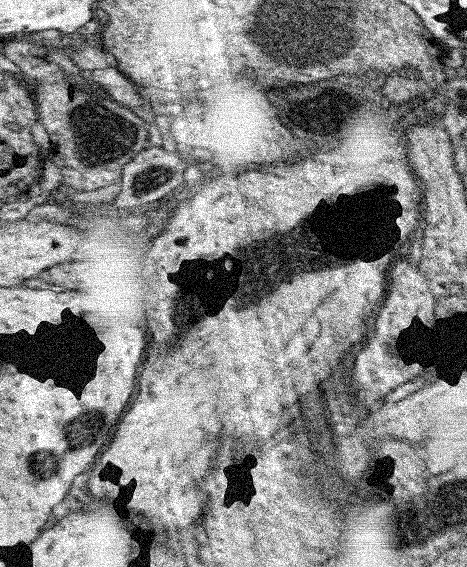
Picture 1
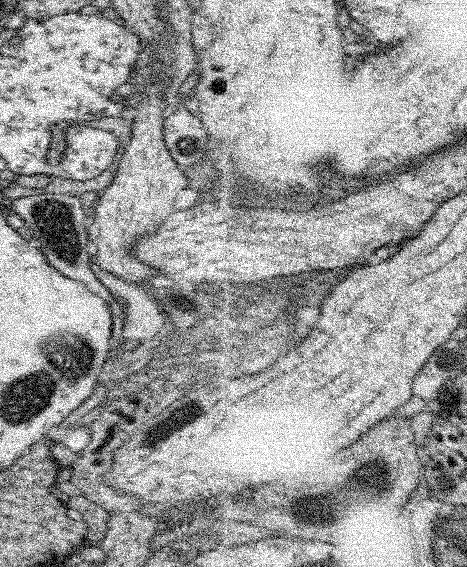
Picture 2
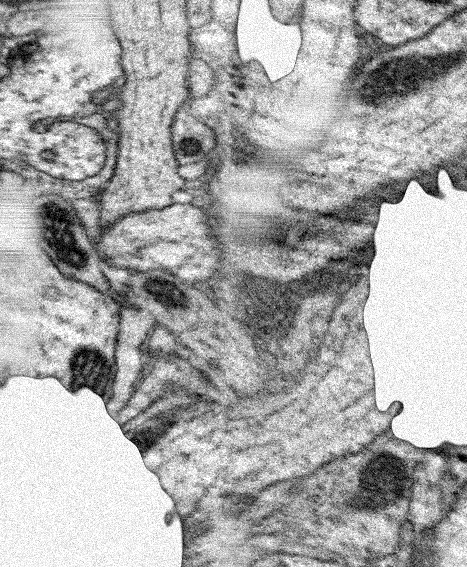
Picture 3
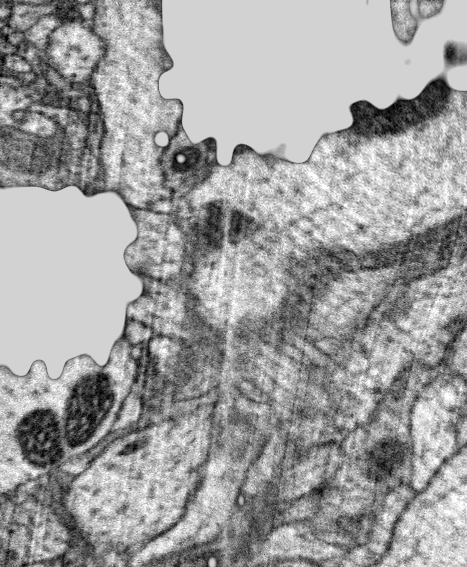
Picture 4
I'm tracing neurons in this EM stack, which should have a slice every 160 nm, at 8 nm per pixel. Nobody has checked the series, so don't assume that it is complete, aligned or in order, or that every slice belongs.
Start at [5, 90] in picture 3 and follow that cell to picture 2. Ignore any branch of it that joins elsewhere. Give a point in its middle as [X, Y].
[56, 69]

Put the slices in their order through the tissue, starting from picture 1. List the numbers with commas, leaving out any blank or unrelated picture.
1, 4, 3, 2

